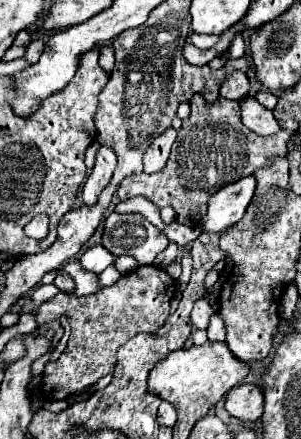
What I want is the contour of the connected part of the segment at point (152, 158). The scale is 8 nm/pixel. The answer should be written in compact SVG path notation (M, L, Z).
M169 128L159 138L153 140L153 144L147 148L145 158L143 158L147 174L155 174L155 172L161 172L165 168L175 138L177 138L177 132L173 128Z

